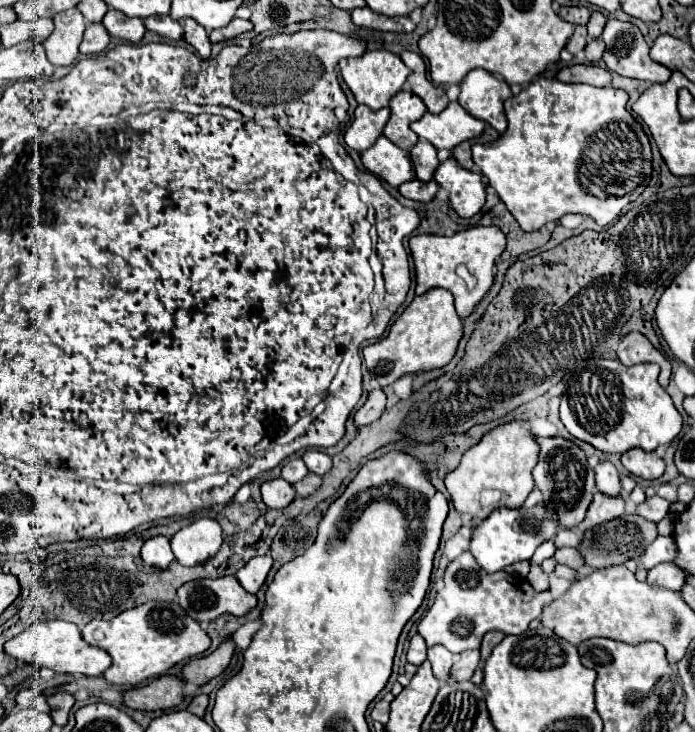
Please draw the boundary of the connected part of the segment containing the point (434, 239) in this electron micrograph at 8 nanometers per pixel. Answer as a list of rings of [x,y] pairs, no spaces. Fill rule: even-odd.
[[[495,225],[491,227],[471,227],[465,231],[459,231],[451,237],[441,237],[441,235],[415,235],[409,239],[413,263],[415,263],[415,277],[417,277],[417,295],[427,293],[433,287],[443,287],[453,293],[455,297],[455,309],[461,319],[471,315],[473,307],[483,299],[483,295],[489,291],[493,285],[493,265],[495,259],[503,253],[505,249],[505,235],[501,229]],[[457,265],[467,265],[469,273],[477,277],[475,289],[467,289],[465,281],[455,273]]]

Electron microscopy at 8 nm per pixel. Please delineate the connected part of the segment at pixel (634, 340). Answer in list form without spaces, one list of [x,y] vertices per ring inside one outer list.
[[[633,331],[633,333],[627,333],[621,343],[619,343],[619,349],[617,349],[617,357],[623,365],[637,365],[637,363],[657,363],[661,367],[661,373],[659,373],[659,385],[661,387],[667,387],[669,383],[669,377],[671,377],[671,361],[667,357],[663,357],[653,345],[651,341]]]

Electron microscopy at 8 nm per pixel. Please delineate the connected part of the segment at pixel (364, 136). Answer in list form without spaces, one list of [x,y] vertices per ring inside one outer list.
[[[359,105],[355,109],[353,123],[345,131],[343,141],[355,151],[365,151],[377,141],[377,137],[381,137],[387,121],[389,121],[389,109],[387,107],[381,111],[373,111],[365,105]]]

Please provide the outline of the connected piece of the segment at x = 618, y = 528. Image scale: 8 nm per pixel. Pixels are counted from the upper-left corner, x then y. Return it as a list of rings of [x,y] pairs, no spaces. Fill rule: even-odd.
[[[625,515],[617,521],[607,521],[605,525],[599,525],[597,529],[591,529],[585,533],[583,543],[579,551],[585,557],[585,563],[591,565],[593,569],[609,567],[609,565],[619,565],[625,563],[631,557],[637,557],[649,543],[653,543],[657,537],[657,525],[639,517],[639,515]]]

